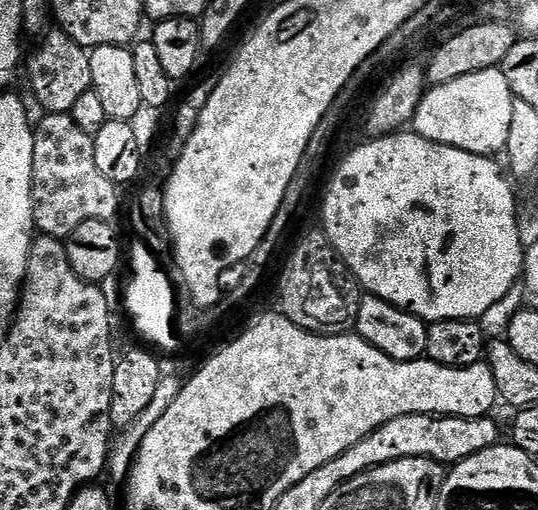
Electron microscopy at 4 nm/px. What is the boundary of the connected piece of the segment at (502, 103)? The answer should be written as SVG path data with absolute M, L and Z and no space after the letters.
M501 67L489 68L488 70L480 70L479 72L473 72L472 74L464 74L464 78L456 78L452 82L447 84L436 84L433 85L427 91L426 95L423 96L420 106L416 110L412 121L413 131L417 132L419 136L428 138L432 142L437 144L447 144L453 148L459 148L460 150L468 150L469 152L475 152L481 156L493 157L494 153L498 152L500 149L505 148L508 142L508 126L512 122L512 106L514 105L515 98L512 94L512 90L508 86L508 78L504 78Z

